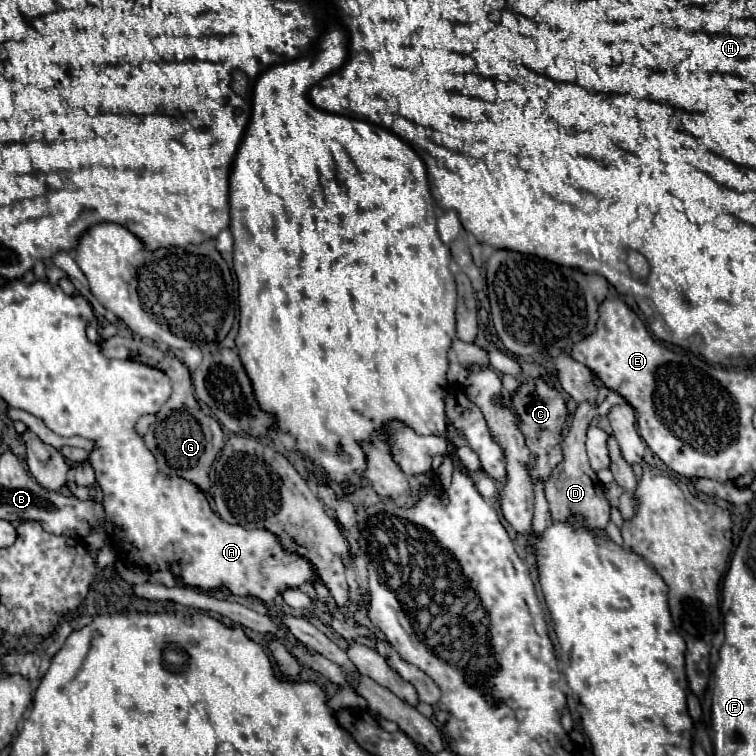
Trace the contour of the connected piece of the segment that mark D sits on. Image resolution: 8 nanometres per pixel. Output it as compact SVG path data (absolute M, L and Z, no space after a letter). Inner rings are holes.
M610 390L606 400L602 404L596 404L596 402L580 402L574 416L572 416L572 424L570 428L564 432L562 436L562 462L552 470L550 478L546 480L546 500L550 504L550 514L554 520L566 520L570 514L580 514L584 516L584 524L592 530L592 528L606 528L608 520L610 520L610 504L604 496L604 486L602 482L598 480L596 472L590 468L590 462L588 462L588 456L586 456L586 430L588 430L588 424L600 416L602 412L608 412L612 406L616 404L624 404L626 400Z

